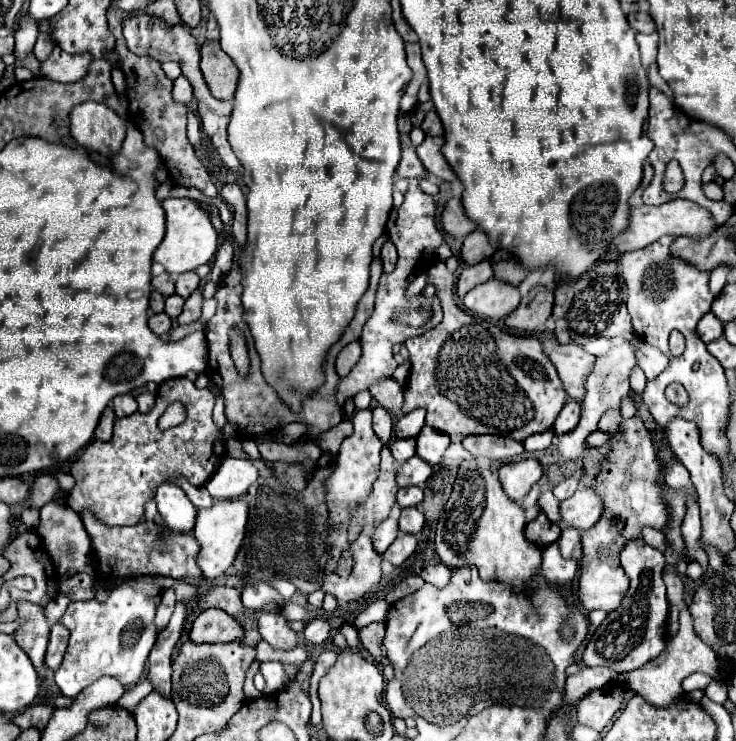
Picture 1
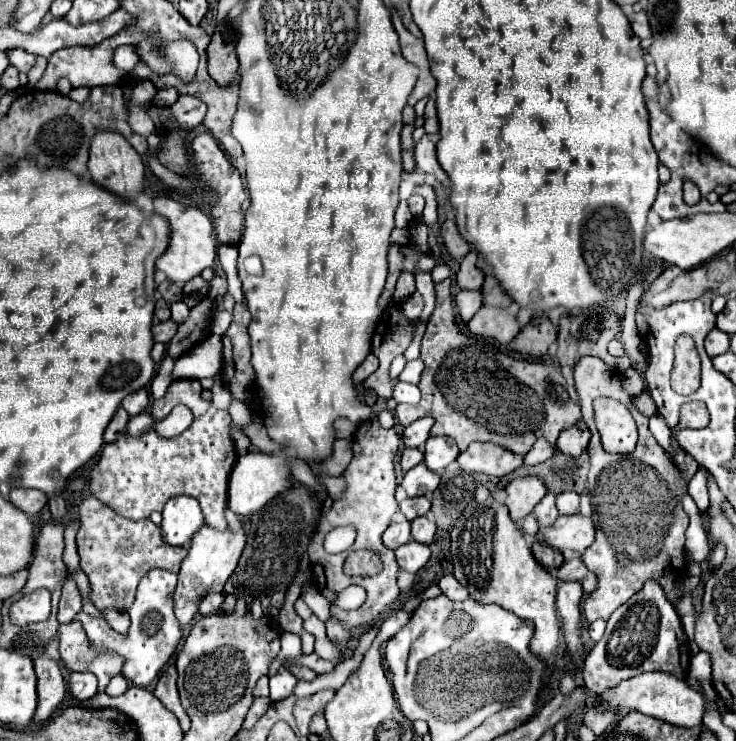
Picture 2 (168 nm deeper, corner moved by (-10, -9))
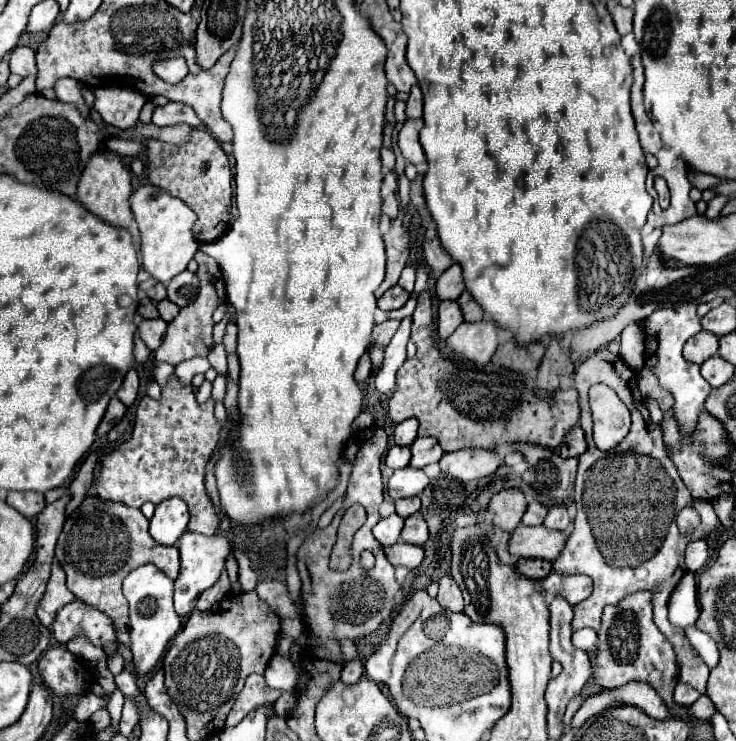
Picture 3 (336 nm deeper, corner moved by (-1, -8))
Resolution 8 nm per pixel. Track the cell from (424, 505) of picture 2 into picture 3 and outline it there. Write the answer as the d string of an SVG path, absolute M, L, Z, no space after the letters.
M415 496L415 498L401 498L401 500L395 502L395 506L397 506L397 514L399 514L399 516L409 518L411 514L419 512L419 508L421 508L421 500L419 500L417 496Z

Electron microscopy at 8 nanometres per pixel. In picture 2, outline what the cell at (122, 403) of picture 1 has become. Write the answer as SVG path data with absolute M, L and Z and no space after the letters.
M140 389L138 393L130 393L130 395L122 401L122 407L126 409L126 413L128 413L130 417L140 415L142 411L148 409L148 391L146 391L146 389Z

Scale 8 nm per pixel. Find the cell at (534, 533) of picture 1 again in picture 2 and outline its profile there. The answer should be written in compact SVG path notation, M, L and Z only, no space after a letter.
M534 541L532 553L534 553L534 557L538 559L538 563L540 563L542 567L546 567L546 569L560 567L560 565L564 563L562 553L558 553L556 549L550 549L548 545L542 545L542 541Z

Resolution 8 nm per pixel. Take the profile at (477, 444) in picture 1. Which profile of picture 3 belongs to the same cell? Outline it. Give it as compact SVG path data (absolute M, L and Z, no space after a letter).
M473 448L473 450L457 450L457 452L447 452L439 460L439 466L445 474L451 474L457 480L471 482L481 476L489 476L497 470L499 466L499 456L491 450L483 448Z

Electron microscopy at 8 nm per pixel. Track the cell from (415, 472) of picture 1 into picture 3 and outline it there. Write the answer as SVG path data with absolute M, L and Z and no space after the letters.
M407 466L403 470L393 472L387 488L389 488L389 496L393 500L399 500L399 498L409 498L409 496L421 494L427 484L429 484L429 478L423 474L423 470Z

